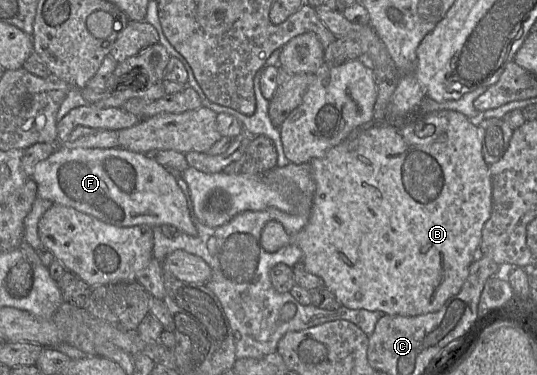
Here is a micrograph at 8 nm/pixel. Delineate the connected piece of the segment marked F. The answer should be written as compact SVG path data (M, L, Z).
M57 147L46 159L36 164L31 178L37 185L37 197L79 210L118 227L172 225L179 232L196 236L196 221L191 214L190 197L184 195L176 178L162 165L147 158L144 153L116 148Z

